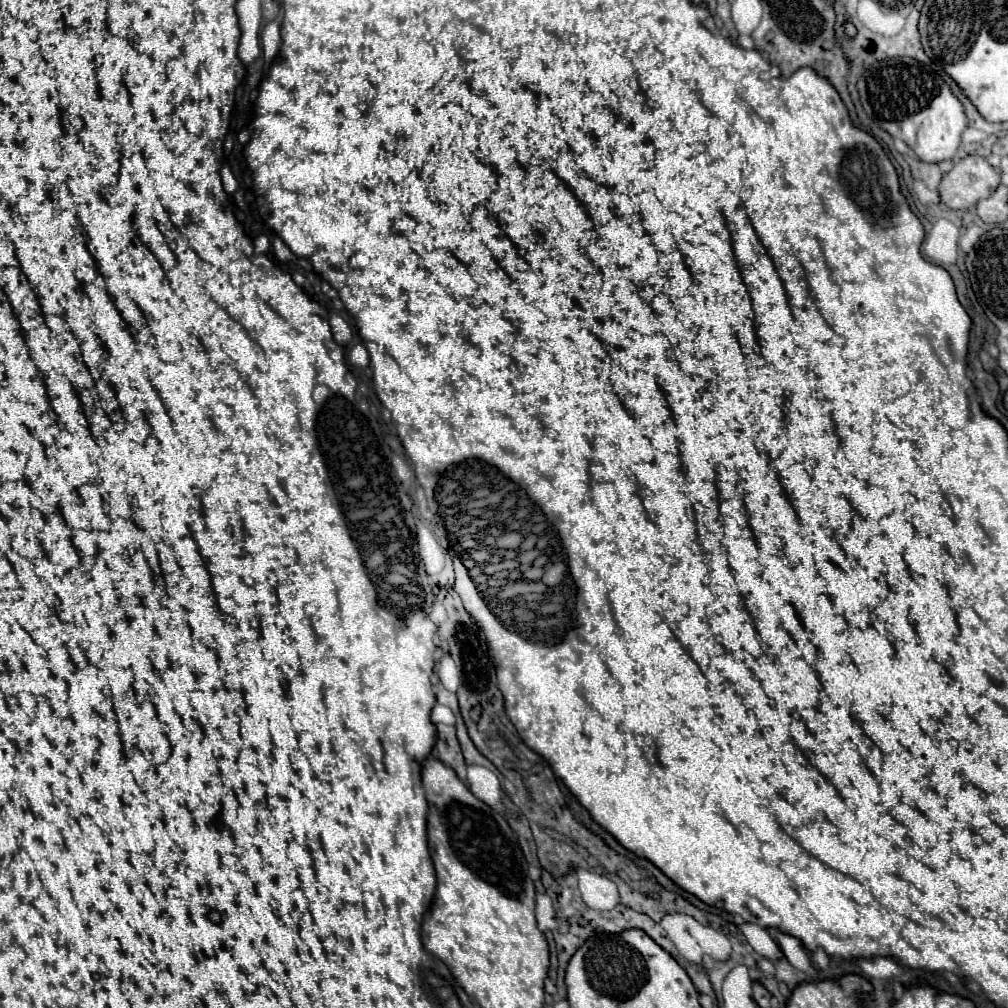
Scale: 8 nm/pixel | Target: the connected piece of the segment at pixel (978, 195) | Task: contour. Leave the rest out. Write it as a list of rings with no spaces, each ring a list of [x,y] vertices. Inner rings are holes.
[[[980,155],[960,159],[940,181],[940,201],[948,209],[970,209],[1000,185],[1000,173]]]

